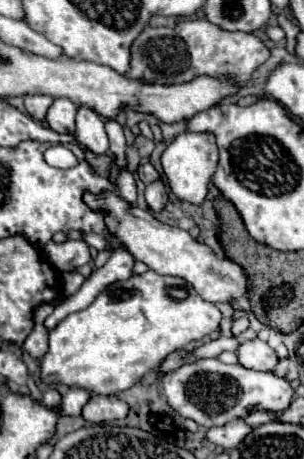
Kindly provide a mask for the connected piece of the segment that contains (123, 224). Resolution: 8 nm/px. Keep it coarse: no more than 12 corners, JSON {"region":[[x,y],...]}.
{"region":[[86,193],[136,261],[194,285],[210,303],[248,297],[246,271],[188,231]]}

